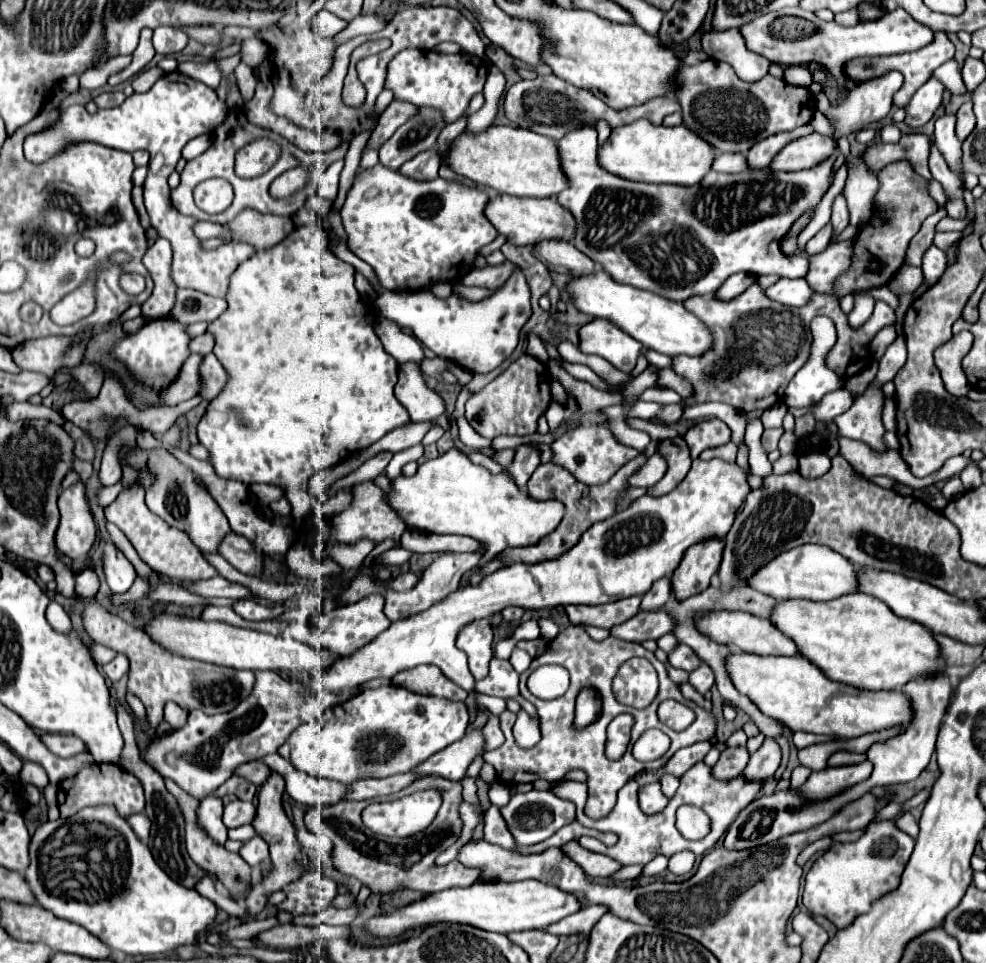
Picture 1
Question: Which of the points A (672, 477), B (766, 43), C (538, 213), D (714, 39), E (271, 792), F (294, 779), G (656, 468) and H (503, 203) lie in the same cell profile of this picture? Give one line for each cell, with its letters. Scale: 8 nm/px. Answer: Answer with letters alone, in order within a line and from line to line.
A
B
C H
D
E
F
G

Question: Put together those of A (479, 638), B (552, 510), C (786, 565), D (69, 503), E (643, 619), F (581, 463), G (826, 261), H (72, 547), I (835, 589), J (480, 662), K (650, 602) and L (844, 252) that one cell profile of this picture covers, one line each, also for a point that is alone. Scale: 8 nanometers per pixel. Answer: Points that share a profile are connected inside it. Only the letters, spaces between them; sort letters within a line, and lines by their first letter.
A J
B
C I
D H
E
F
G L
K

